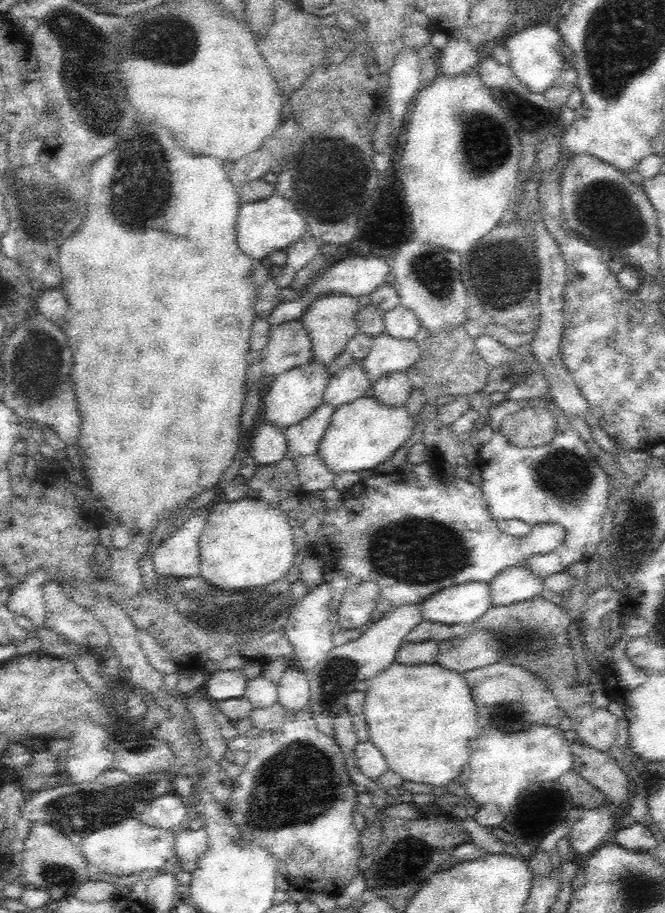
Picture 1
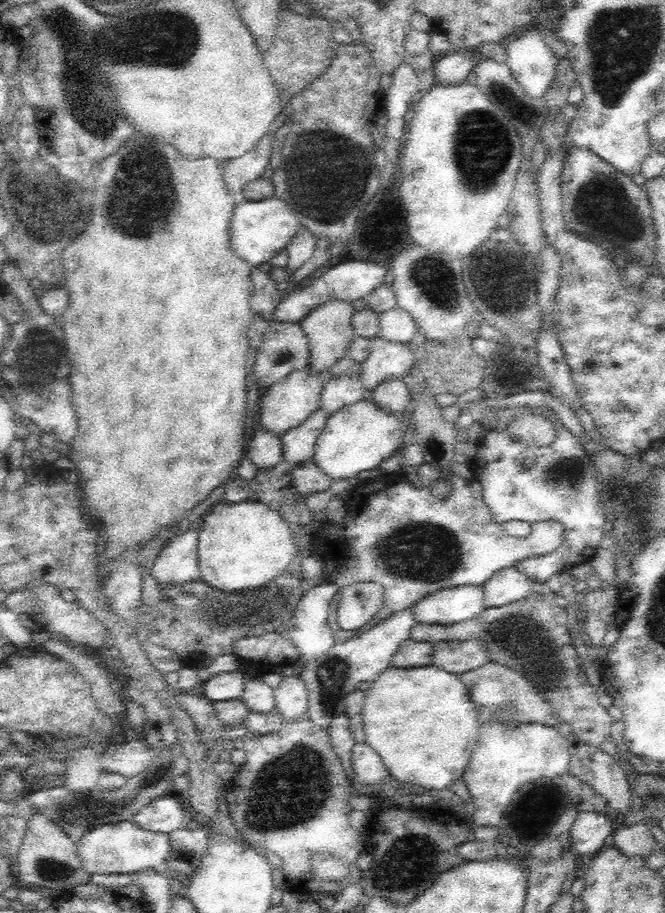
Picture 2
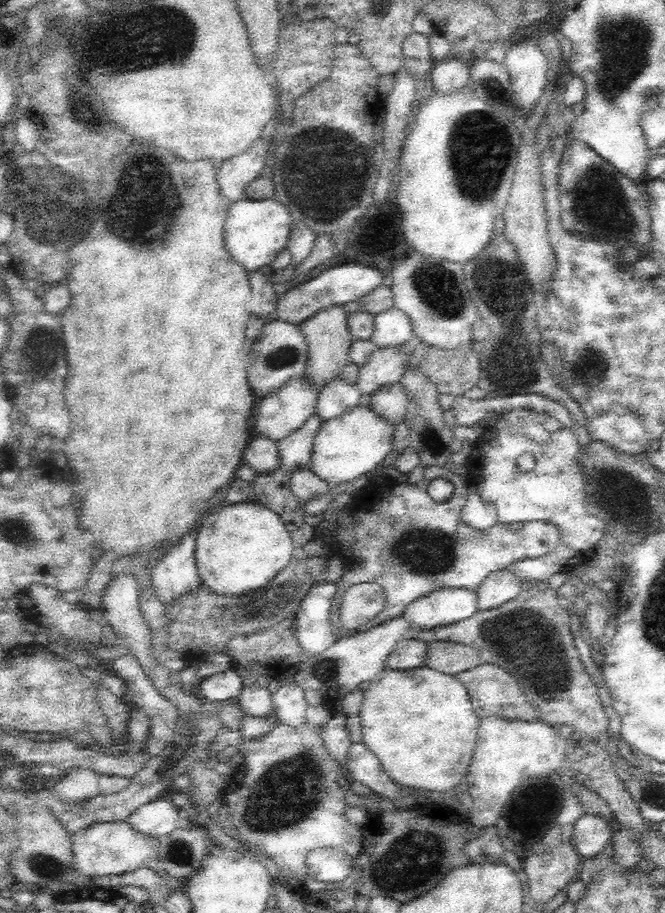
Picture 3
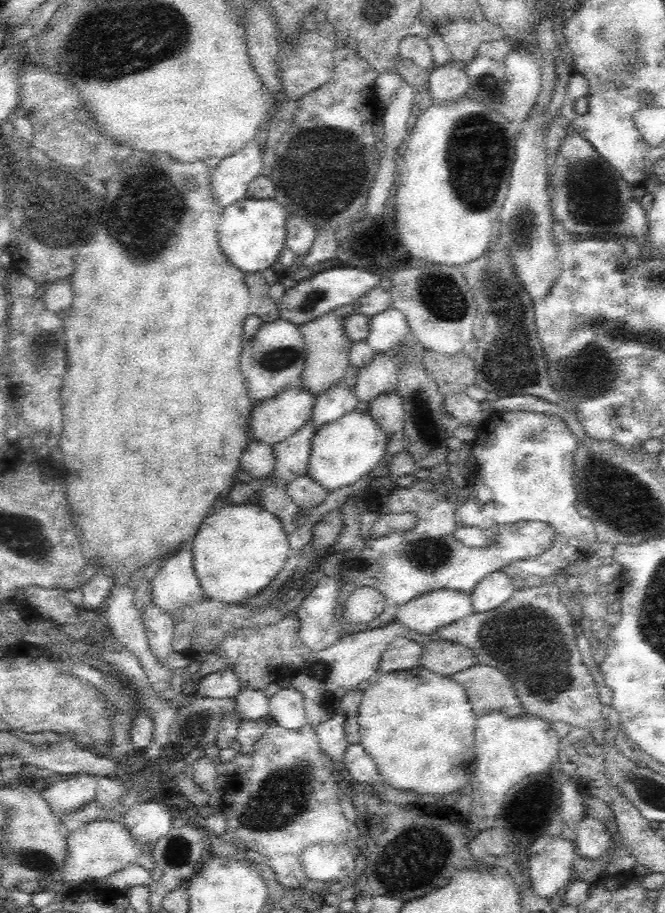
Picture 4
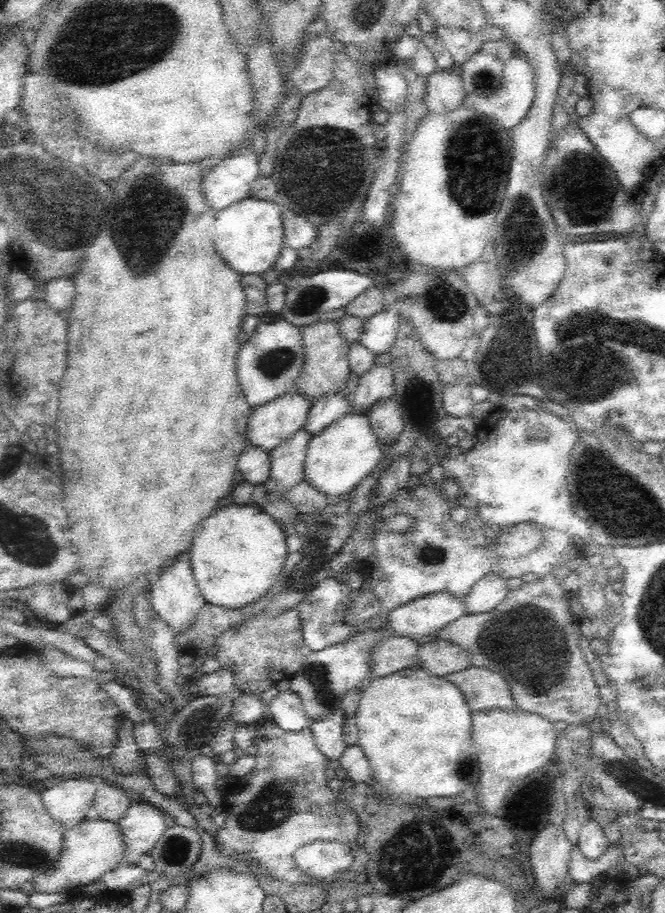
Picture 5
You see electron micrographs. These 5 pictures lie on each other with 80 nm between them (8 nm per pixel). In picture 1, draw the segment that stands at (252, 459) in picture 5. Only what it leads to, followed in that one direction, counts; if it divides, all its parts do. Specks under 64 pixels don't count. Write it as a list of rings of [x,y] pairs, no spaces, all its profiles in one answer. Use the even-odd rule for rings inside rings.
[[[265,421],[250,438],[248,456],[253,457],[257,465],[276,464],[289,457],[288,440],[284,429]]]

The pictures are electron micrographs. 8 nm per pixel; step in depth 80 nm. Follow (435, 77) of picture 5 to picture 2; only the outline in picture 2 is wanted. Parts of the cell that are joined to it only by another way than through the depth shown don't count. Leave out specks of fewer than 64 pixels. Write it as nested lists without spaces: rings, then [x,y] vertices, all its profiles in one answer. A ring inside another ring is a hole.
[[[450,50],[435,59],[434,75],[440,85],[455,85],[467,80],[474,70],[476,56],[470,51]]]

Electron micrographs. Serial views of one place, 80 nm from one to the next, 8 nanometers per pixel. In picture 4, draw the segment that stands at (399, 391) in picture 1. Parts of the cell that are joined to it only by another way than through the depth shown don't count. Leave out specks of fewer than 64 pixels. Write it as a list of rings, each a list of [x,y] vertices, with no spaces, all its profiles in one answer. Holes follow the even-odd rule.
[[[398,391],[387,392],[386,394],[374,397],[369,402],[367,408],[372,418],[378,424],[380,429],[384,429],[388,436],[396,433],[403,428],[403,414],[402,397]]]

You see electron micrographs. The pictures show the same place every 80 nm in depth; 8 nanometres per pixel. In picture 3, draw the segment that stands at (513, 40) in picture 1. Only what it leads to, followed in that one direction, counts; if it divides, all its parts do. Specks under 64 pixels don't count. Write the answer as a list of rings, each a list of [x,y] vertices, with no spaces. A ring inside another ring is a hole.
[[[535,39],[515,42],[507,48],[503,62],[514,89],[514,106],[530,113],[543,92],[550,90],[552,65]]]

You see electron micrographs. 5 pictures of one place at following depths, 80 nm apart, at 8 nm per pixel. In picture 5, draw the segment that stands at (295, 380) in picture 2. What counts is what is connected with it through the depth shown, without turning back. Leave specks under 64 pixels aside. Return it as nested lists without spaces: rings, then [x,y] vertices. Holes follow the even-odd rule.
[[[300,393],[285,394],[253,409],[248,418],[246,438],[250,446],[270,452],[304,429],[312,400]]]

